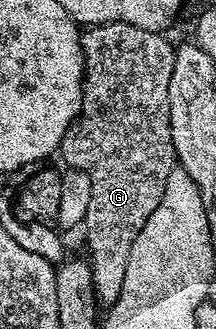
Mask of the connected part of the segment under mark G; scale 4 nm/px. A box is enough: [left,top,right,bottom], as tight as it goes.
[58,22,177,304]

